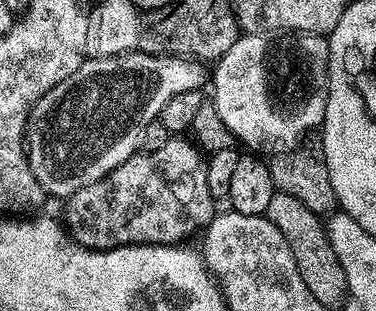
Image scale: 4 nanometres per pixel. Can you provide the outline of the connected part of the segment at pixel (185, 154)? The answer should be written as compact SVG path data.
M169 138L165 142L165 146L161 146L161 150L153 150L152 152L144 152L142 150L135 153L125 162L121 162L121 166L117 166L105 178L101 178L97 182L93 182L89 186L85 186L81 190L77 190L77 194L66 197L67 204L67 220L65 219L66 231L71 233L71 236L81 246L86 248L95 248L98 252L104 252L110 248L128 248L130 244L178 244L182 245L191 235L202 233L210 224L215 216L214 200L209 194L209 182L207 181L207 170L205 167L204 157L195 147L194 143L187 138Z

